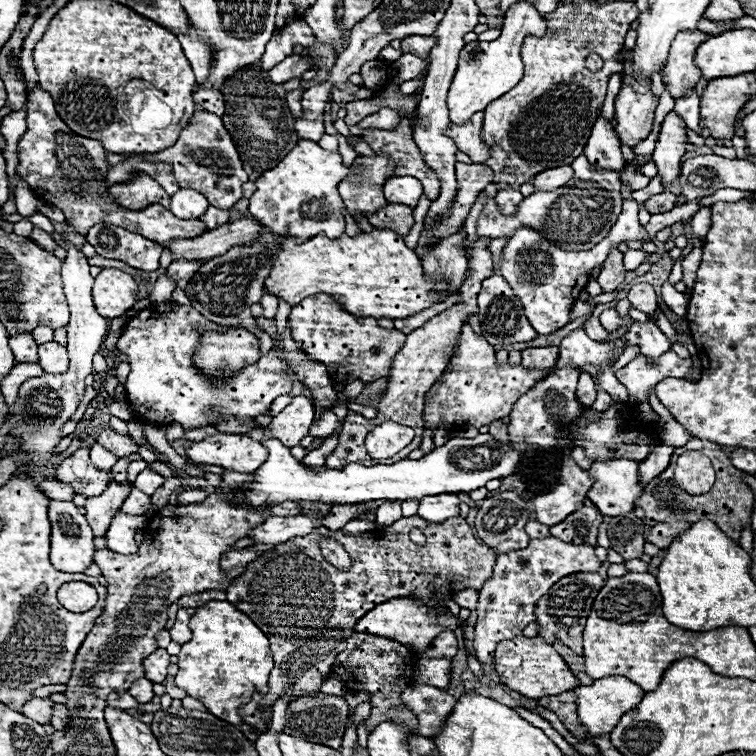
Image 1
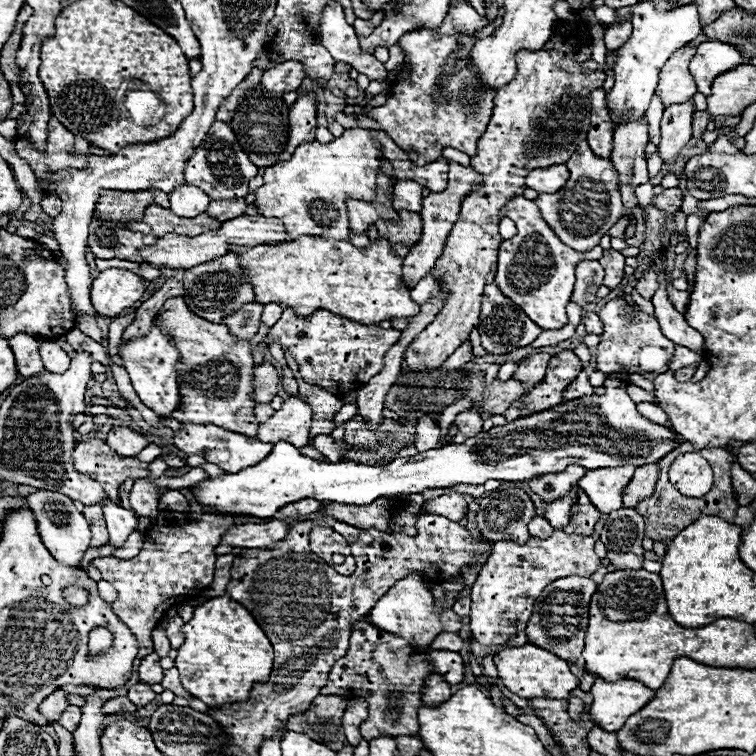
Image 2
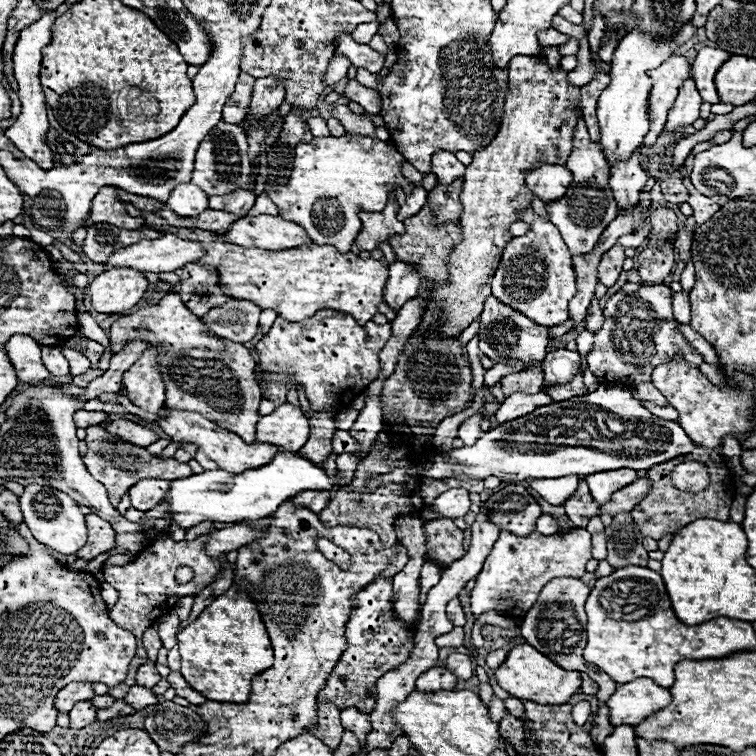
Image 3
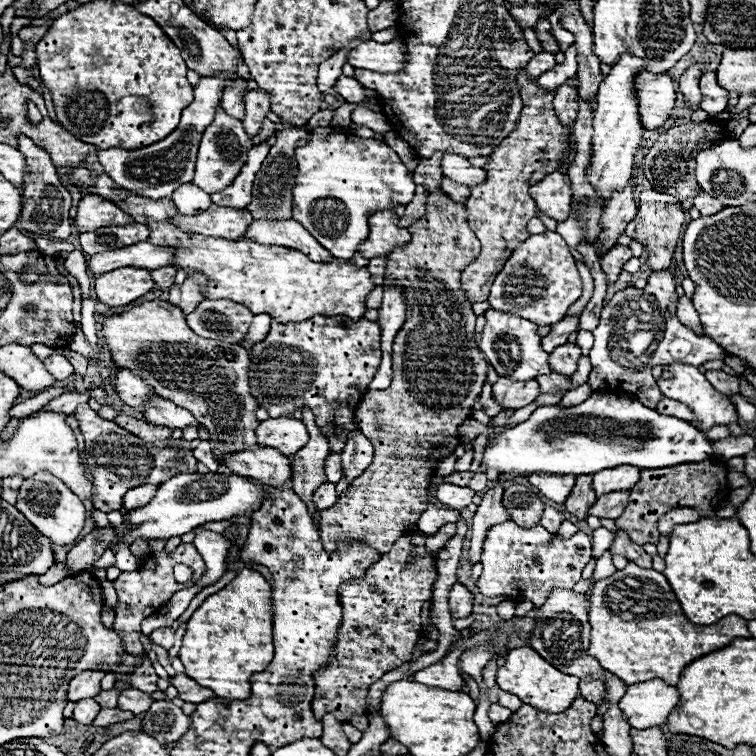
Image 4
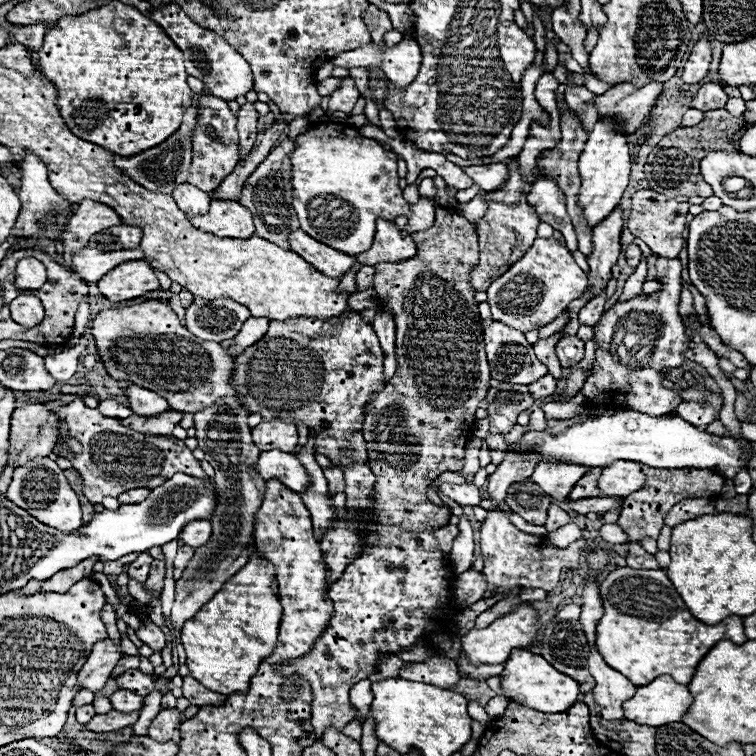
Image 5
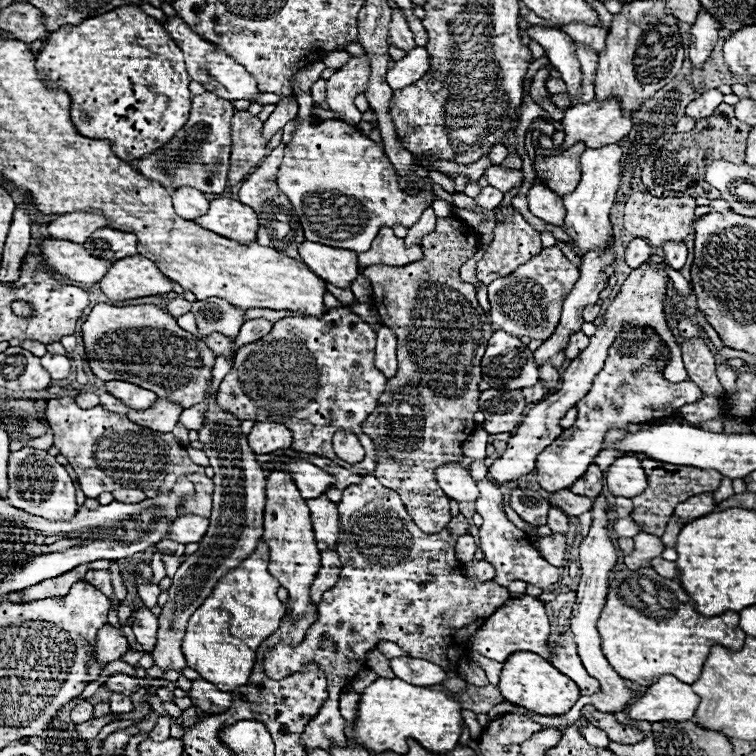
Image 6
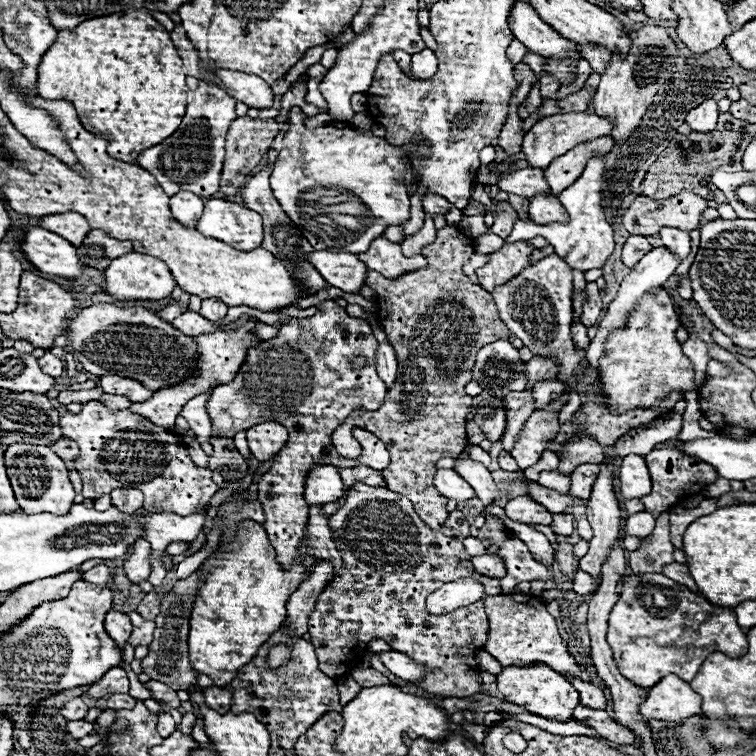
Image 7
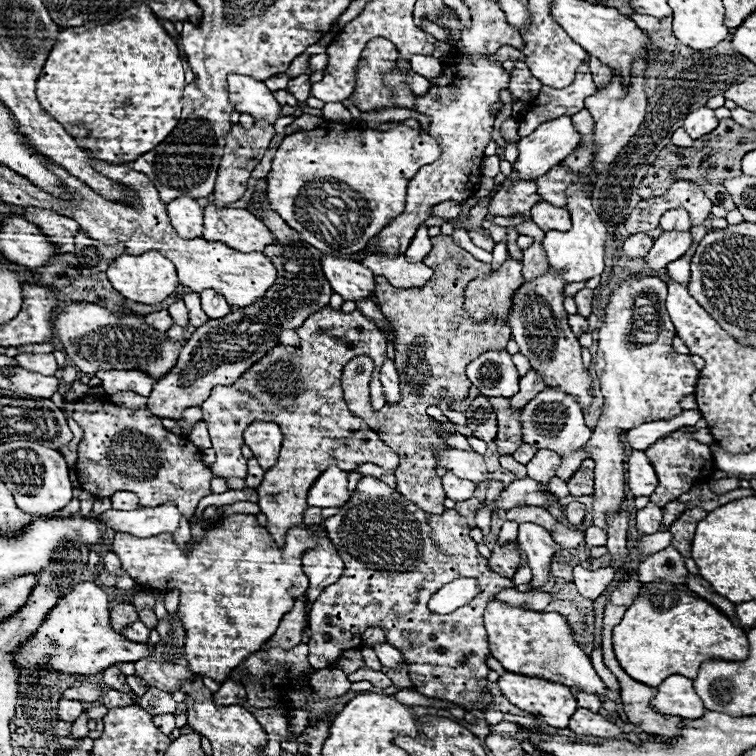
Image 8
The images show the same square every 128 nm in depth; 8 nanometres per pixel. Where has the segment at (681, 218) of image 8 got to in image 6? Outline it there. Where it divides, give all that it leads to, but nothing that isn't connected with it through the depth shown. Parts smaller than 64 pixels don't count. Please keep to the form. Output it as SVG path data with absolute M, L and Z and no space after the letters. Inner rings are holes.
M672 242L664 244L664 262L666 262L670 268L682 270L684 264L686 264L686 256L688 256L688 252L686 252L684 242L682 242L682 244L672 244Z

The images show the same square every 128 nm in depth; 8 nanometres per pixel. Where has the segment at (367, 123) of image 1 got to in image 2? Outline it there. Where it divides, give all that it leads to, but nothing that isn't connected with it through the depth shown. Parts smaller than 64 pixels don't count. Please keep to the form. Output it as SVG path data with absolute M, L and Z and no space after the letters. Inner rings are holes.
M452 2L448 16L444 18L440 28L414 30L414 32L404 34L404 38L400 38L400 48L404 50L406 64L410 66L410 76L406 80L394 84L392 96L386 100L386 104L380 108L372 108L368 112L368 118L376 120L380 124L380 128L384 132L388 132L388 136L398 146L404 146L408 150L408 154L412 154L412 162L416 162L418 166L438 160L444 148L456 148L460 152L466 152L468 156L476 156L476 142L478 142L480 134L484 134L484 130L490 122L490 114L494 108L492 102L494 102L496 92L480 88L480 82L478 82L478 78L472 76L474 72L468 68L466 60L468 60L468 50L474 44L474 34L480 32L486 24L488 24L488 18L480 16L470 4ZM438 86L442 88L442 96L436 100L432 94Z

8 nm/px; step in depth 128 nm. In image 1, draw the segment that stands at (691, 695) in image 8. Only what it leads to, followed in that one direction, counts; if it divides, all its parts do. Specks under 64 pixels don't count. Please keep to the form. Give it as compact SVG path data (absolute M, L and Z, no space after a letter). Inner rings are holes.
M606 676L606 678L598 678L594 680L592 686L578 686L576 688L576 704L578 704L578 720L582 726L588 728L588 736L596 738L596 736L604 736L610 734L610 730L616 726L616 722L632 708L636 708L640 704L640 698L646 692L640 690L640 686L636 686L634 682L630 682L624 676Z

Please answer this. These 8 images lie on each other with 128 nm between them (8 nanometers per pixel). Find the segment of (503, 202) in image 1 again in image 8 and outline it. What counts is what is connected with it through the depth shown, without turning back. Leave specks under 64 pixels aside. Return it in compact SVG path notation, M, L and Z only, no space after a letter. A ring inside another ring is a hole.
M550 268L544 274L540 274L538 278L524 282L512 296L508 324L512 328L512 338L520 346L520 352L530 360L532 368L538 370L538 374L544 378L544 382L548 386L556 386L558 390L568 390L568 394L572 394L580 402L580 406L586 408L586 406L590 406L590 402L594 398L592 396L592 380L590 380L588 370L582 366L582 346L568 326L568 312L564 310L564 288L566 288L566 282L560 276L560 272L550 270Z

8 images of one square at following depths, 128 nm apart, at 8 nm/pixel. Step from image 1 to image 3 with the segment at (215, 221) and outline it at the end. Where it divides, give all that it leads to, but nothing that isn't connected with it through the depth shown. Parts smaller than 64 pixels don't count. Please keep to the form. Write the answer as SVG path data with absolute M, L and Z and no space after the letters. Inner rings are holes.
M250 186L248 190L236 190L226 196L212 196L210 208L212 210L228 210L230 214L238 214L242 218L254 206L256 196L252 194L252 190L254 190L254 186Z

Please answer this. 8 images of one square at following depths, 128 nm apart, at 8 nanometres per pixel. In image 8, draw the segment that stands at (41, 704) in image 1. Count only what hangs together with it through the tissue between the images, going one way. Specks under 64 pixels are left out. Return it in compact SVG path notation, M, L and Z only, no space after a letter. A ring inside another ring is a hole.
M118 604L110 610L110 626L116 630L116 632L122 632L128 624L136 622L138 614L136 614L136 608L130 606L130 604Z

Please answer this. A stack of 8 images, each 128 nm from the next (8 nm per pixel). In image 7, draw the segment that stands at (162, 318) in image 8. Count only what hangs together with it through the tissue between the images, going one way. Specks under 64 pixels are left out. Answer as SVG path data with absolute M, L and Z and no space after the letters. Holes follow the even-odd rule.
M178 302L176 304L170 304L170 306L166 306L166 308L162 308L158 314L160 314L160 318L164 318L164 320L168 320L168 322L172 322L174 318L178 318L178 316L182 316L184 312L188 312L190 308L182 308Z

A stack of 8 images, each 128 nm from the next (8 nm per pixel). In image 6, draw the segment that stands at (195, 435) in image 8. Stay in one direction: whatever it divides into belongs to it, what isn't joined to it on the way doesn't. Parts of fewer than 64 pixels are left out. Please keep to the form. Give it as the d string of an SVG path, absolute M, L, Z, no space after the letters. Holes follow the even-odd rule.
M218 356L216 358L216 366L212 370L212 390L216 390L220 386L222 378L230 372L232 364L234 364L234 358L226 358L226 356ZM192 406L184 410L180 416L180 424L188 430L198 430L198 426L202 426L202 420L204 420L204 406Z

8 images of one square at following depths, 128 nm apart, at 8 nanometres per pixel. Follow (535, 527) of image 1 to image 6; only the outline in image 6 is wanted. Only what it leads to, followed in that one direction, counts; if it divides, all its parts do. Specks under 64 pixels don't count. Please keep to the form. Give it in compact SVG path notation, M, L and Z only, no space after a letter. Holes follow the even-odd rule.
M550 508L550 512L548 512L548 526L550 526L552 532L556 532L556 530L560 530L560 532L568 532L570 522L568 522L568 516L566 516L562 510L558 510L558 508Z

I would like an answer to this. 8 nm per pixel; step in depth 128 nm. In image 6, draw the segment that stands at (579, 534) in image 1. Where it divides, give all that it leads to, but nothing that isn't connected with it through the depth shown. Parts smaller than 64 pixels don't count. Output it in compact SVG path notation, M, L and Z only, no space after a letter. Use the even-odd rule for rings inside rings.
M592 464L586 474L582 478L578 478L570 490L574 494L584 494L584 496L590 496L590 498L596 498L604 488L604 474L600 472L600 468L596 464Z

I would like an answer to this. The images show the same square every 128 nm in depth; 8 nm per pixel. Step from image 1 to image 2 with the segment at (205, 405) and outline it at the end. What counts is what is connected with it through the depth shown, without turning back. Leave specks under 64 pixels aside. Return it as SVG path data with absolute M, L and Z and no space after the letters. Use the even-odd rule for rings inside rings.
M152 322L152 328L146 336L136 336L130 340L122 340L118 354L124 360L124 368L130 374L132 386L136 394L140 396L142 404L152 408L158 416L170 416L174 410L182 406L180 390L178 390L178 378L176 378L176 360L180 358L180 352L176 344L172 342L172 336L166 334L158 322ZM262 362L254 368L254 402L270 404L274 396L278 396L278 370L270 362Z

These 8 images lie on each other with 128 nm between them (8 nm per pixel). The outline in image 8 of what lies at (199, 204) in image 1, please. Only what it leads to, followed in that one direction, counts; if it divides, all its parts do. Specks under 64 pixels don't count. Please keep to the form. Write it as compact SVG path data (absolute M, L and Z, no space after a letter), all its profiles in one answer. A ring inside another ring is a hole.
M180 196L168 202L168 216L182 238L202 236L202 208L194 198Z

